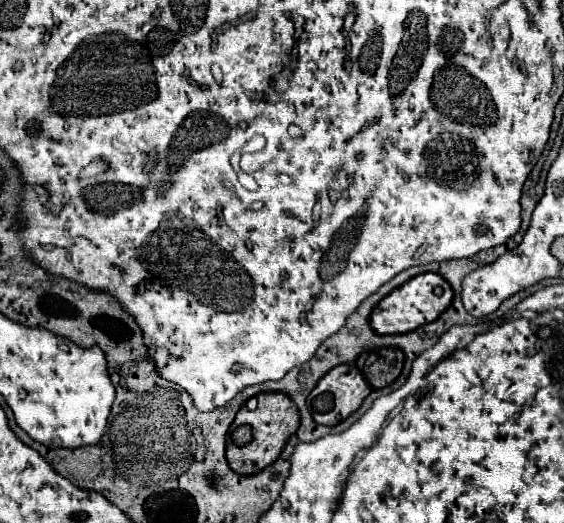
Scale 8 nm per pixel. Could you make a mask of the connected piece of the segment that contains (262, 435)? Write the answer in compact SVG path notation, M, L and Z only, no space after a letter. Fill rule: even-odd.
M262 392L262 394L258 394L258 408L256 410L250 412L246 406L240 408L240 412L236 414L236 418L230 426L230 432L234 432L238 426L244 426L244 424L248 424L252 428L252 440L244 446L238 446L230 438L228 448L226 448L226 458L232 466L232 470L236 470L238 474L256 474L280 456L286 440L300 426L300 412L288 394L284 394L284 392Z

